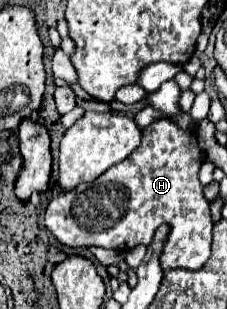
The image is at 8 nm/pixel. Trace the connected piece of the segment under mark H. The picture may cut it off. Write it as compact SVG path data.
M167 118L153 122L149 128L141 132L141 146L123 162L115 164L107 172L103 172L93 182L83 182L75 190L55 196L45 210L45 226L47 230L65 246L101 246L117 252L133 250L143 244L149 246L155 238L155 232L161 224L169 226L169 234L163 244L163 252L159 256L159 264L163 270L171 268L187 268L197 270L209 260L211 252L211 210L209 202L203 196L203 186L197 178L199 168L203 164L203 154L197 144L197 136L193 130L181 130Z

